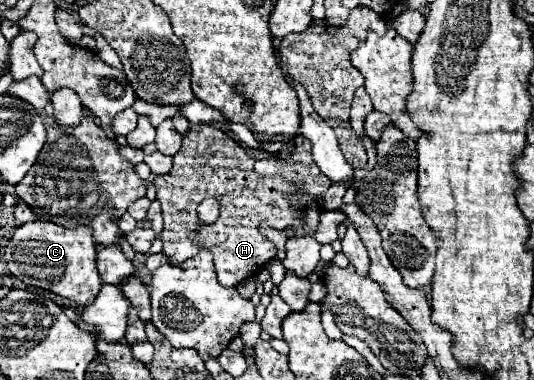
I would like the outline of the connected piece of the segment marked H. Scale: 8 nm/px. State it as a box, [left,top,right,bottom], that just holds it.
[155,127,321,287]

